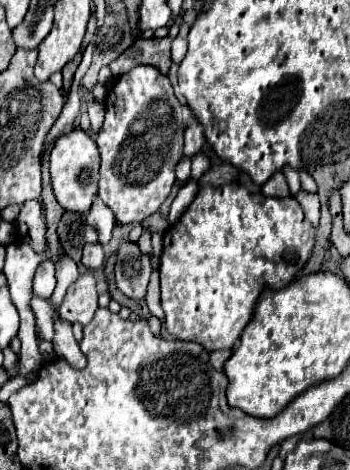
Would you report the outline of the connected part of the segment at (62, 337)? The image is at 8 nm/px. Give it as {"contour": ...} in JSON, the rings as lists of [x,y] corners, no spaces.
{"contour":[[[58,319],[54,323],[54,339],[52,339],[52,345],[54,345],[54,351],[58,355],[62,355],[72,367],[76,369],[82,369],[86,365],[86,357],[82,355],[74,335],[72,335],[72,325],[64,319]]]}

